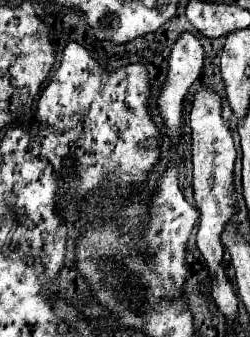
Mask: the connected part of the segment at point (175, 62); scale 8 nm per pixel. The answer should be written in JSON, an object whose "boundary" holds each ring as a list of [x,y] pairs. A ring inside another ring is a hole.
{"boundary":[[[183,32],[179,34],[179,38],[173,44],[173,50],[167,58],[169,68],[167,68],[167,80],[163,82],[163,86],[159,88],[156,97],[156,103],[159,108],[159,114],[163,118],[163,124],[167,128],[167,136],[171,142],[171,148],[177,148],[179,138],[181,138],[181,100],[187,94],[189,86],[199,78],[201,74],[201,66],[203,66],[203,46],[201,42],[191,34],[191,32]]]}

